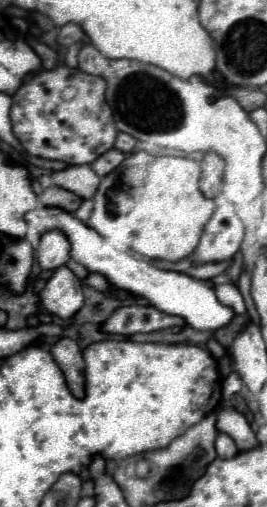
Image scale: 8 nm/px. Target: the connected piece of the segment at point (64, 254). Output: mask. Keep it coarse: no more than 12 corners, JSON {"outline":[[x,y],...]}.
{"outline":[[58,228],[44,232],[36,256],[42,270],[70,260],[70,242]]}

